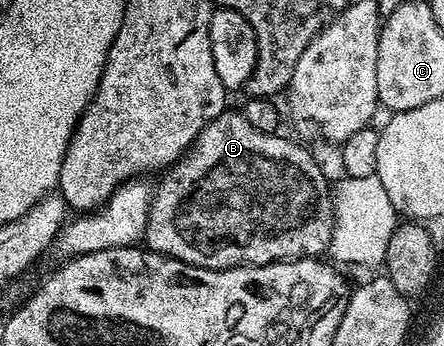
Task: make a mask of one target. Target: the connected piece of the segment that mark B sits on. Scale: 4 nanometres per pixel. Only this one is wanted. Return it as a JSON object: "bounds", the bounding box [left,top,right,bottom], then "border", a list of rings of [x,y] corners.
{"bounds":[144,111,335,269],"border":[[[226,111],[208,121],[188,152],[164,174],[157,189],[155,185],[144,244],[154,253],[200,269],[237,269],[240,265],[298,261],[300,257],[320,258],[333,242],[335,197],[316,159],[303,146],[281,136],[257,131],[241,111]]]}

